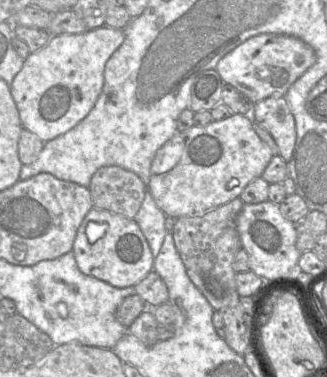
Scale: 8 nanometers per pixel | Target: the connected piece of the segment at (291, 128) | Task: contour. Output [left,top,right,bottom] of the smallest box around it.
[251,96,296,163]

